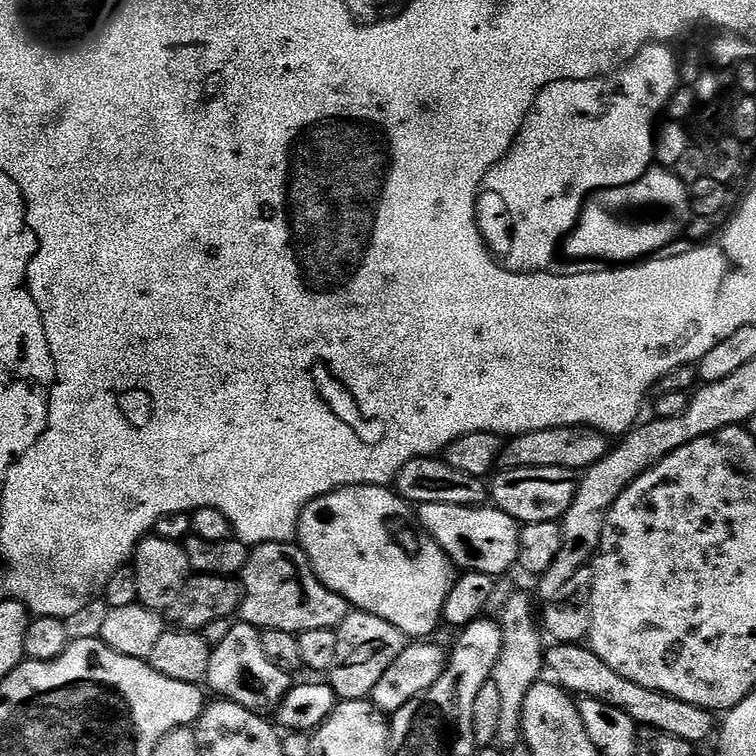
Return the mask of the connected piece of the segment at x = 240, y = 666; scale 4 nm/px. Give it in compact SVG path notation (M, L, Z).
M236 622L230 634L226 634L226 639L213 647L206 684L209 689L212 687L216 691L217 697L232 700L251 712L268 714L279 708L284 695L293 687L294 680L289 673L278 670L278 666L274 666L266 654L262 654L262 642L257 628Z

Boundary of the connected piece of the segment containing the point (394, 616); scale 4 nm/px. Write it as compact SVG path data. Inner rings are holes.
M359 484L318 497L304 507L300 516L298 543L308 555L316 577L327 588L346 598L353 609L386 618L390 626L398 626L405 634L432 632L441 627L446 594L454 579L454 565L420 524L413 505L396 495L391 487Z

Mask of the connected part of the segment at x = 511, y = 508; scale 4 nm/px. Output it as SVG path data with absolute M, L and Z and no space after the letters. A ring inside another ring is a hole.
M506 468L491 477L490 500L495 507L510 514L510 518L520 521L521 525L560 522L563 521L566 510L570 510L570 502L574 502L577 483L577 473L561 468Z

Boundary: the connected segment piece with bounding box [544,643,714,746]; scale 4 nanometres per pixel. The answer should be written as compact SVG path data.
M553 643L544 653L544 662L550 676L552 672L551 679L565 692L580 698L606 702L630 714L637 726L657 728L663 735L682 738L694 746L700 746L712 732L714 716L707 708L682 702L658 690L646 690L646 686L638 686L638 682L630 682L630 678L614 674L614 670L610 670L610 666L606 666L606 662L602 662L602 658L598 658L598 654L594 654L591 647L584 644Z

